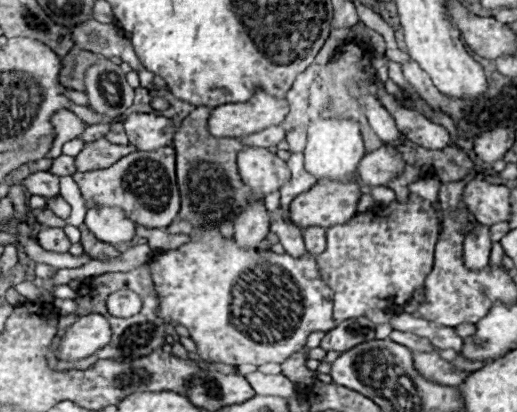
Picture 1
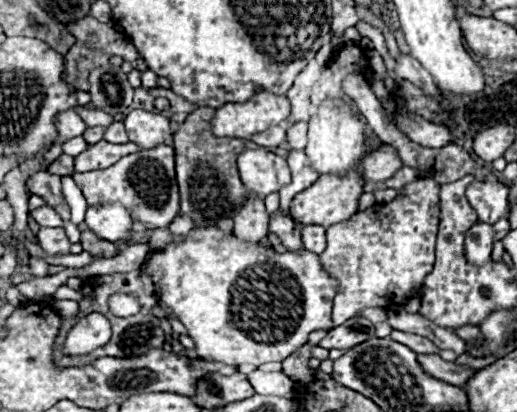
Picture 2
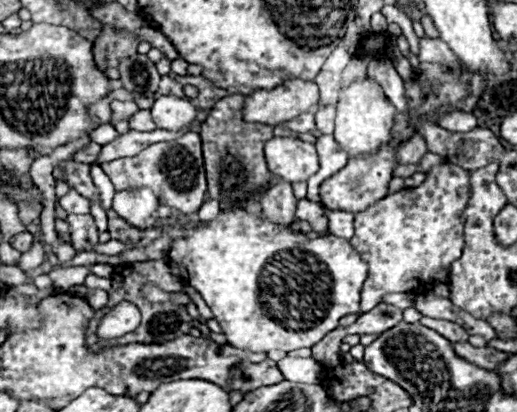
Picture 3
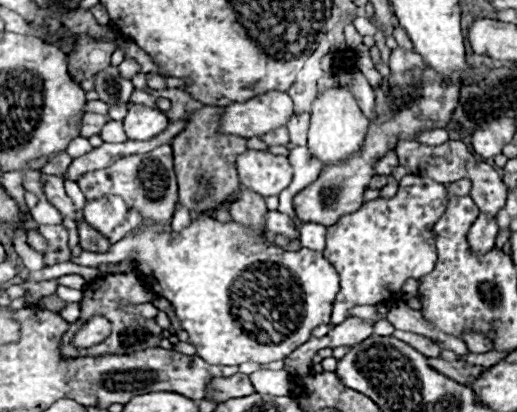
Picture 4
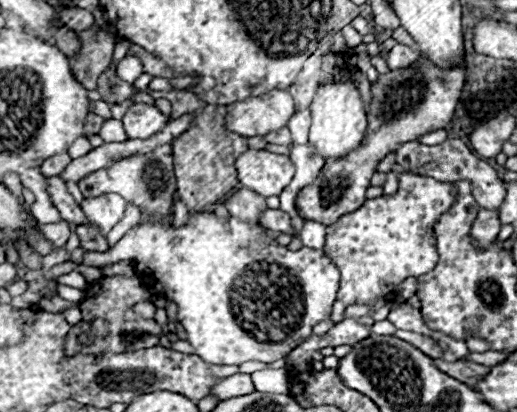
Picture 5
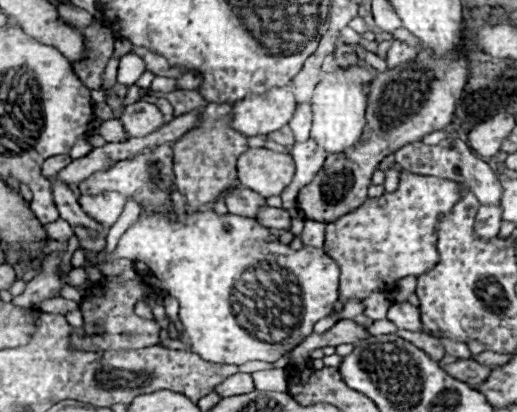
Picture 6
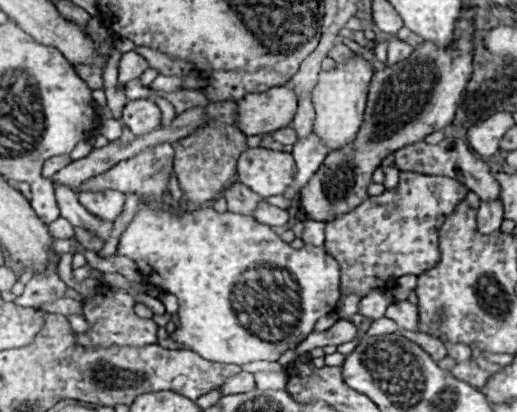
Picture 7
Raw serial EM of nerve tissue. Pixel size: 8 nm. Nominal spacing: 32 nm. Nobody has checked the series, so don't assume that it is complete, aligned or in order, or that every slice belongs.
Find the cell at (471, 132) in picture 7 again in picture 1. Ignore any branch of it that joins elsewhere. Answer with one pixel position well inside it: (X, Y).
(492, 146)

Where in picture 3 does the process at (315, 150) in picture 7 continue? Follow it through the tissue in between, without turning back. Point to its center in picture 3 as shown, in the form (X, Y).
(332, 159)

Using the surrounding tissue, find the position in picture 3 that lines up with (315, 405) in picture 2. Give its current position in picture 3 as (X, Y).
(344, 391)

